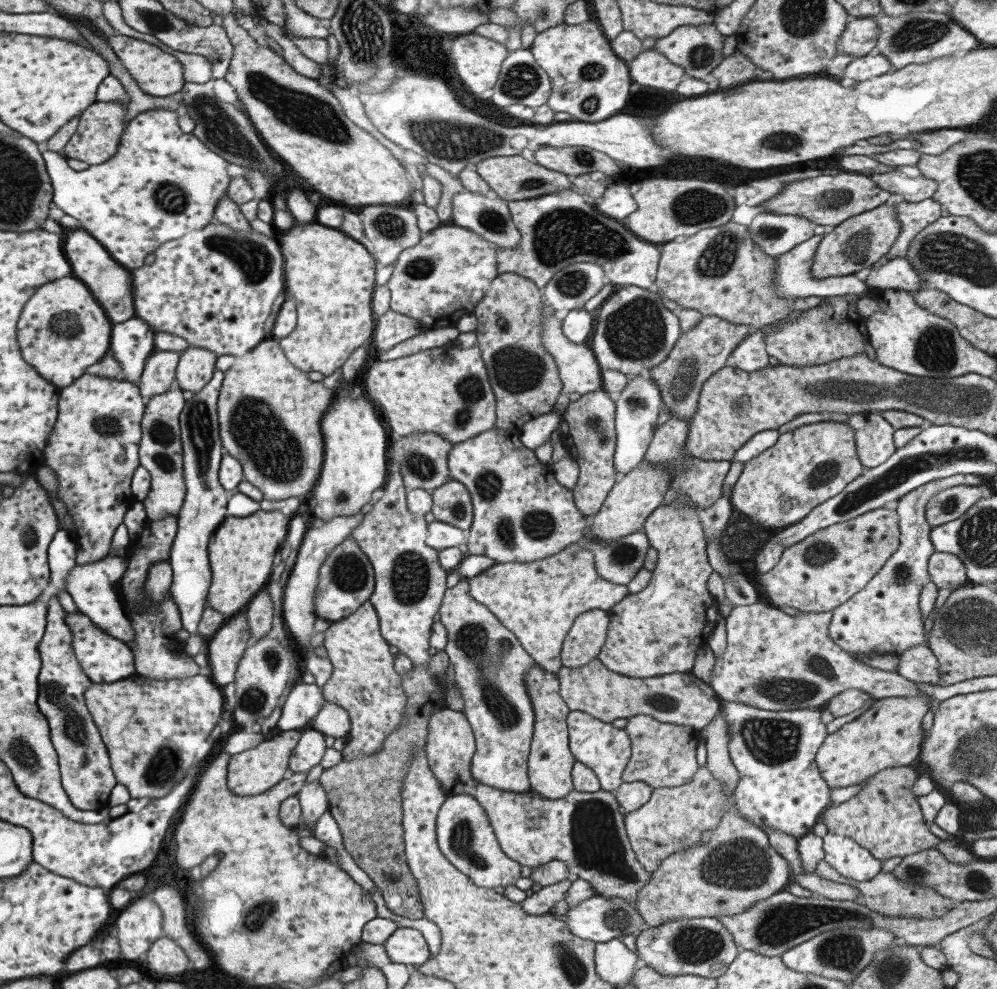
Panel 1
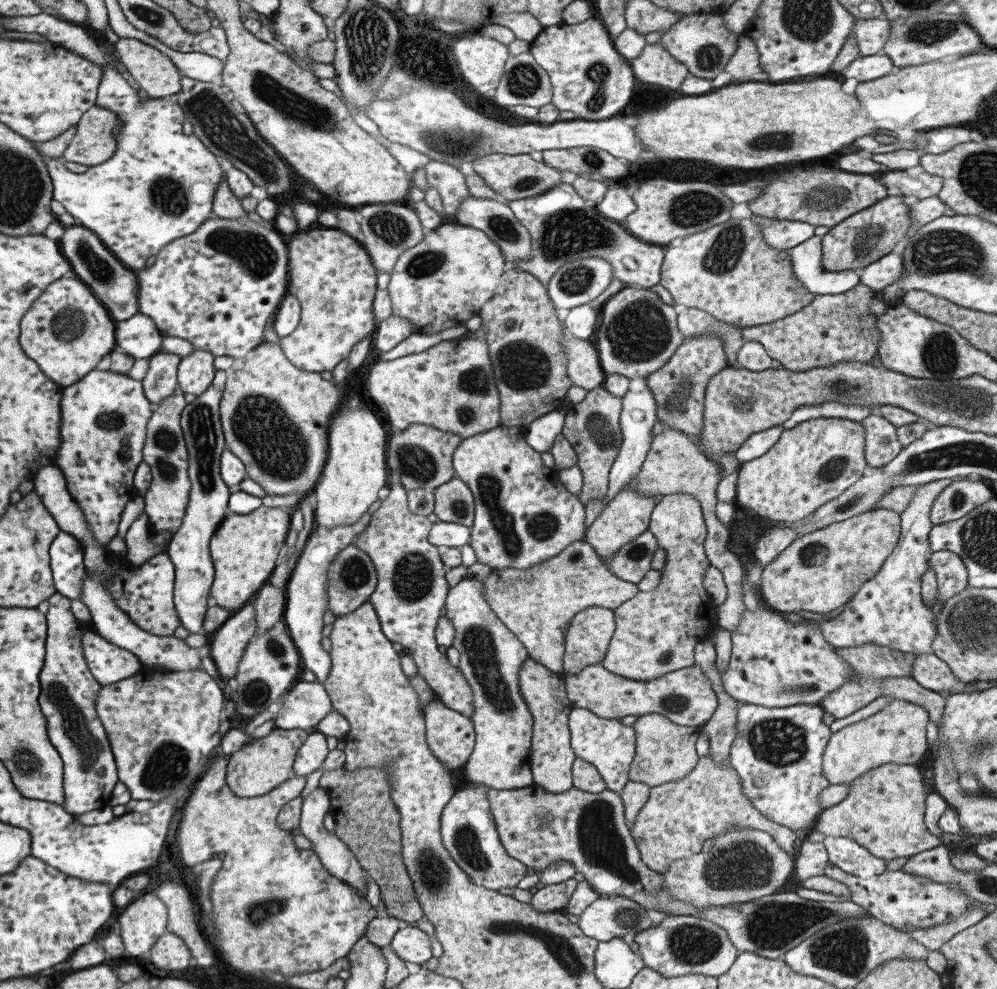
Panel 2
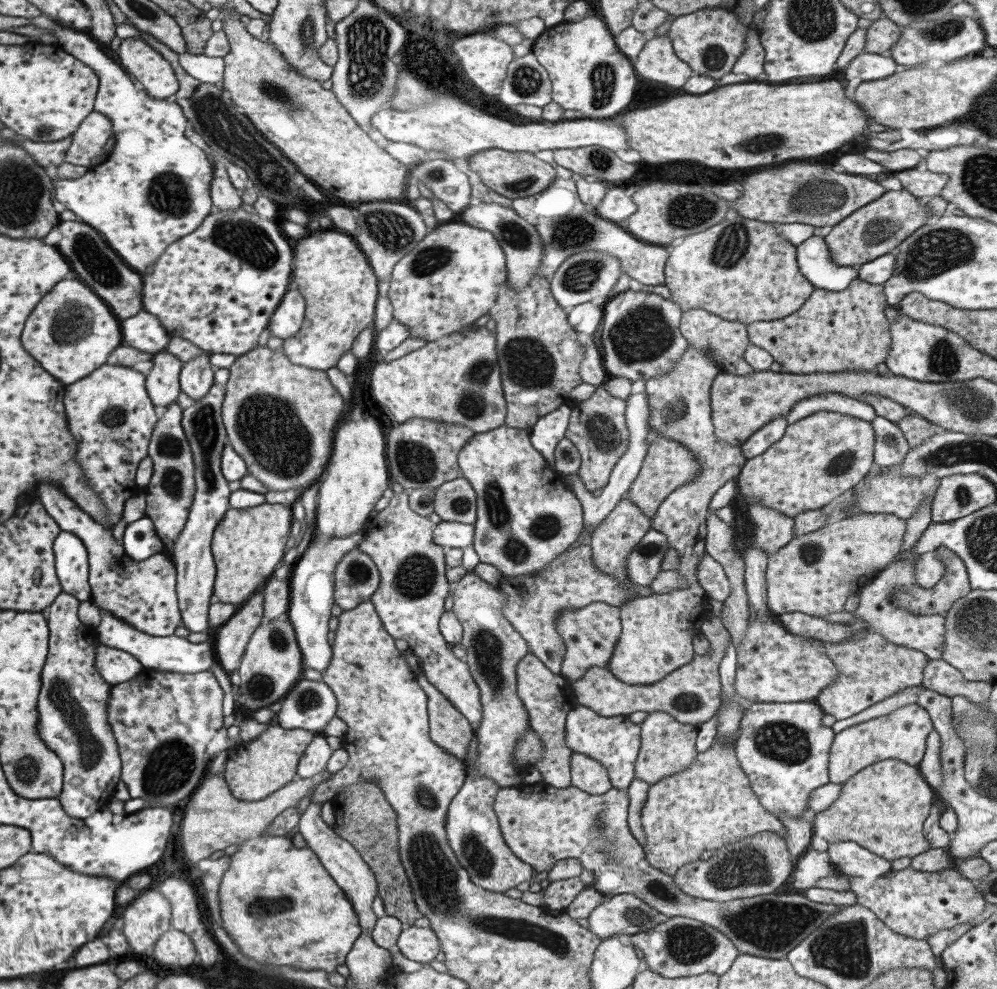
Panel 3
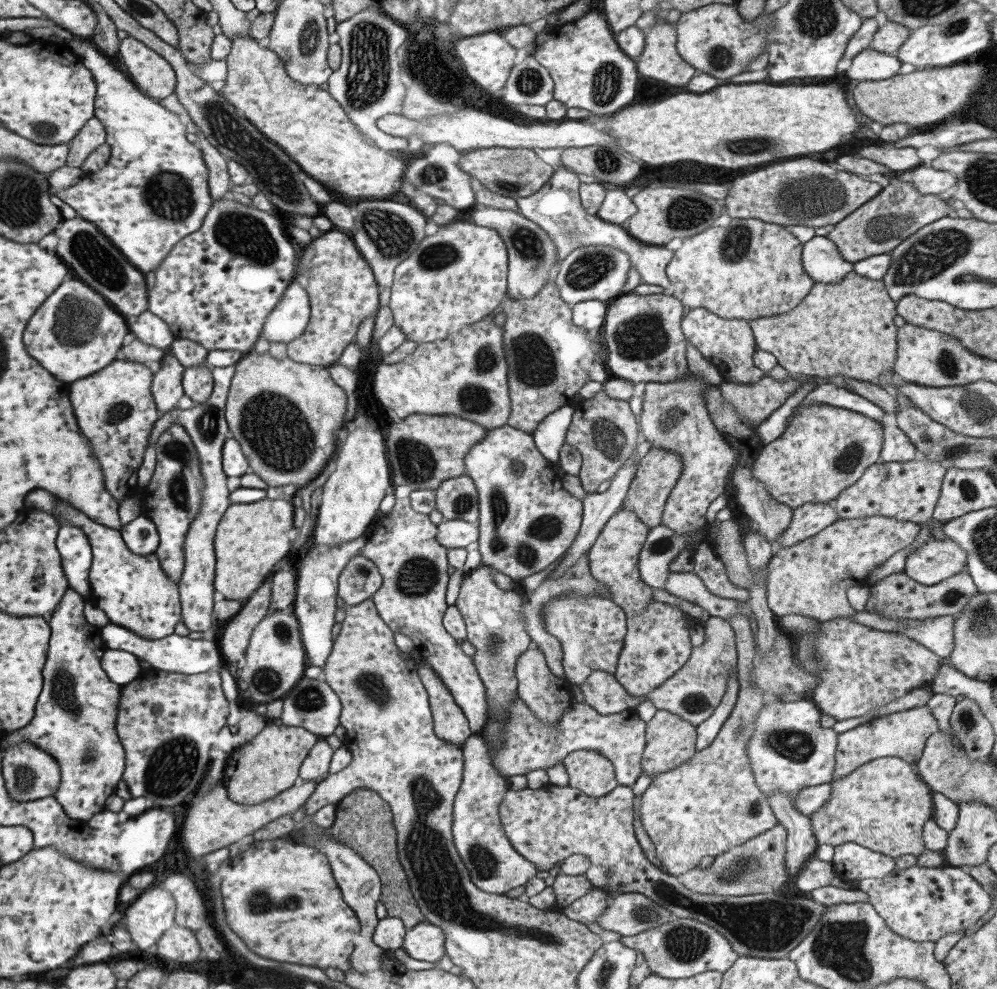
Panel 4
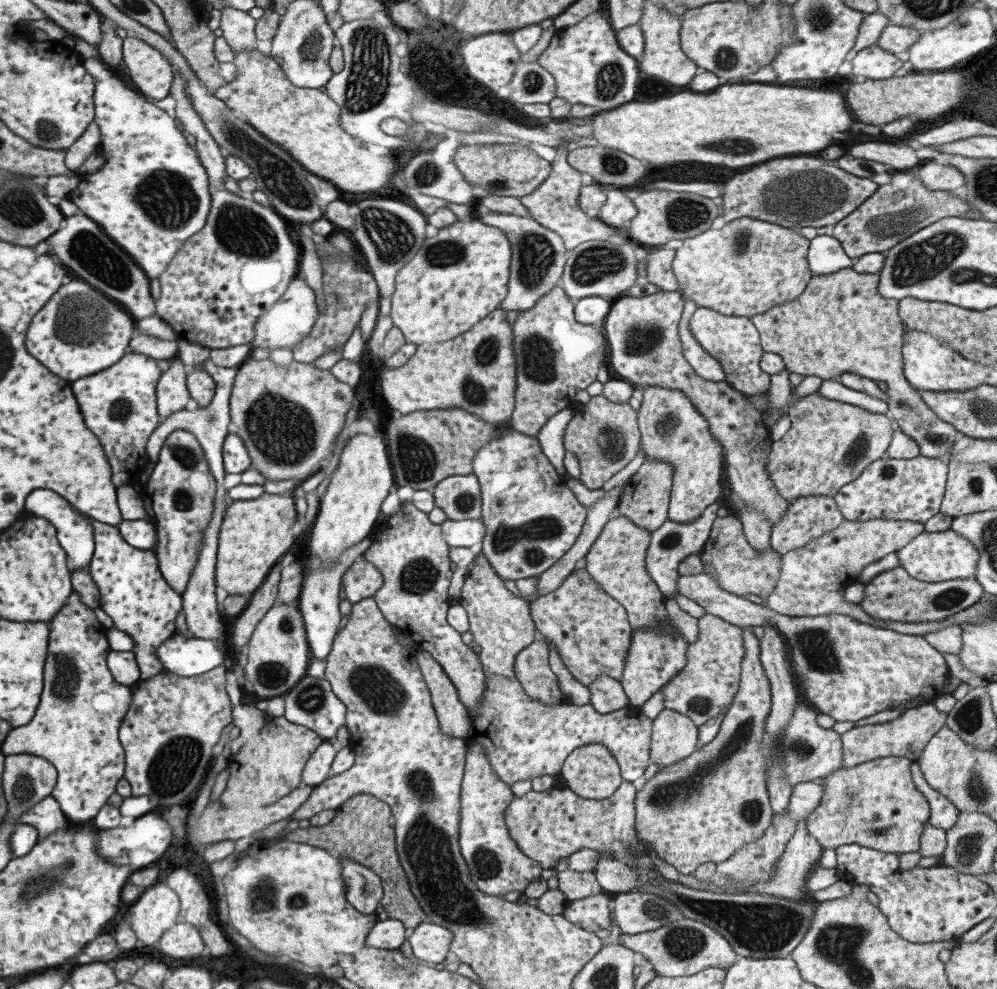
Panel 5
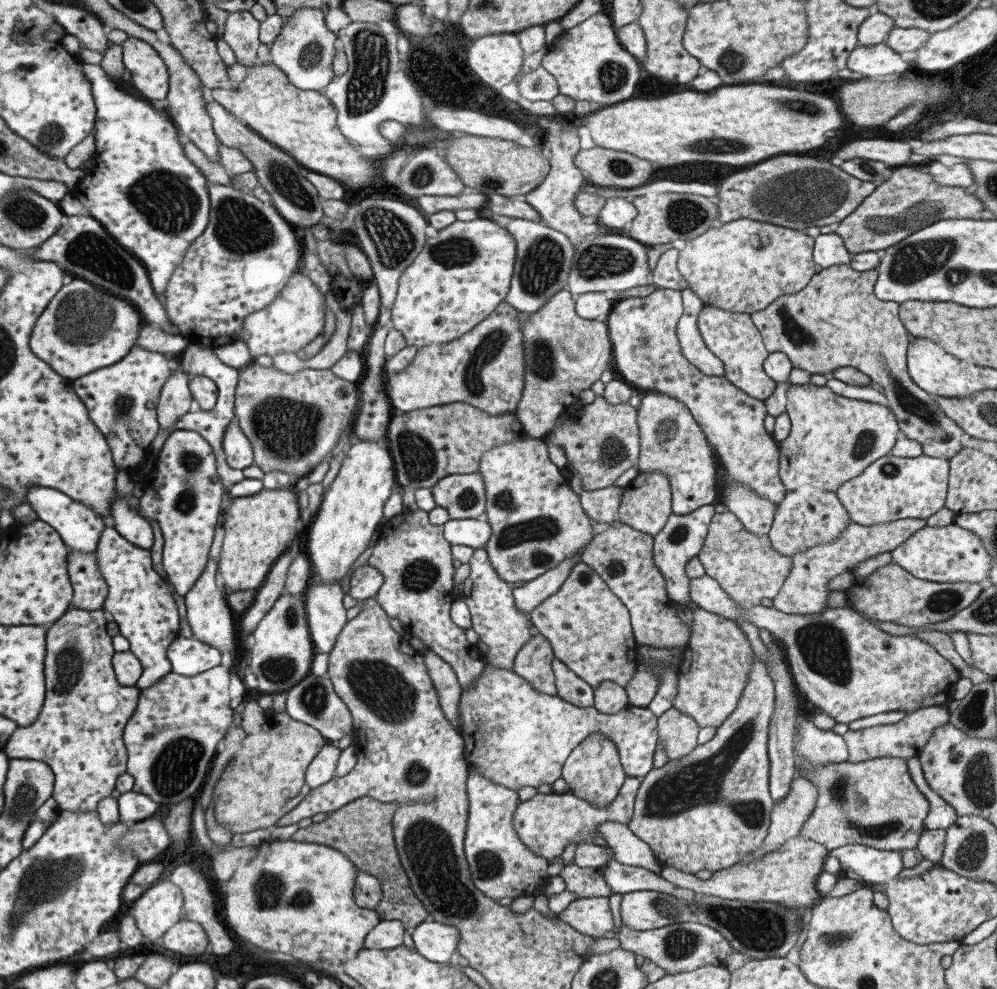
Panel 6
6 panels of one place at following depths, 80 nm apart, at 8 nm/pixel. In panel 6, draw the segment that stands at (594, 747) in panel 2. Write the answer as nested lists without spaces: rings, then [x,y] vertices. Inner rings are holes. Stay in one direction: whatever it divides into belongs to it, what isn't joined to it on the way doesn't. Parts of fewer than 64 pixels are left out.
[[[487,664],[472,685],[460,692],[458,700],[457,719],[461,723],[458,734],[463,740],[464,761],[479,773],[479,777],[485,777],[493,784],[509,790],[516,791],[522,786],[537,788],[541,784],[551,784],[559,779],[568,754],[591,734],[603,734],[613,742],[625,776],[641,780],[651,770],[657,742],[657,717],[647,707],[627,705],[615,714],[601,714],[594,707],[579,708],[564,702],[557,695],[537,692],[512,669],[501,669]]]

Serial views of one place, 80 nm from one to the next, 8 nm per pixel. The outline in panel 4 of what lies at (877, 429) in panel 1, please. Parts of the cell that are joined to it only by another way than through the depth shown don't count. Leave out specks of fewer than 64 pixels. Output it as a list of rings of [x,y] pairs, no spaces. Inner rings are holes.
[[[882,424],[884,442],[876,462],[907,462],[918,457],[915,445],[899,427]]]

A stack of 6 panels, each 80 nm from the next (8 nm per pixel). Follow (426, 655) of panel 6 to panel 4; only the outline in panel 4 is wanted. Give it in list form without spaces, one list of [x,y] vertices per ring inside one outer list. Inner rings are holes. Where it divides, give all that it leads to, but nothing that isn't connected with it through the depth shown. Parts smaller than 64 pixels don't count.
[[[422,658],[416,667],[416,673],[428,694],[433,733],[435,738],[461,746],[473,733],[469,730],[463,712],[453,702],[449,690],[430,668],[428,662]]]

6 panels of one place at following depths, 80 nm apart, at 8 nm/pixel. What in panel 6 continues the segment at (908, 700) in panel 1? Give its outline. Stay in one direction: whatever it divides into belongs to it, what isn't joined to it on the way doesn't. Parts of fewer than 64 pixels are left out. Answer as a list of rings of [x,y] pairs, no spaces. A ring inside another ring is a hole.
[[[944,706],[917,708],[913,713],[904,716],[897,723],[871,726],[862,730],[848,730],[842,735],[845,748],[847,748],[847,762],[862,762],[872,758],[911,758],[916,757],[921,748],[925,746],[931,732],[937,726],[945,725],[949,713]]]

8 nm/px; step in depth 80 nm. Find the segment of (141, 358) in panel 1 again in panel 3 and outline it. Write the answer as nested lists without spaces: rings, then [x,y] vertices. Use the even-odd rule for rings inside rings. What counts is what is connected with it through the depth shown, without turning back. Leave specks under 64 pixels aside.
[[[143,309],[137,316],[122,321],[124,344],[147,355],[154,355],[167,348],[171,335],[161,326],[158,318]]]

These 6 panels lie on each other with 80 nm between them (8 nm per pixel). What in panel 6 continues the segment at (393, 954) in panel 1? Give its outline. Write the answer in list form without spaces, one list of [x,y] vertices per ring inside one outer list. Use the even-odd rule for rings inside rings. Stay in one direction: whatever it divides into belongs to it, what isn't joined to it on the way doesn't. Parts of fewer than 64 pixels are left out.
[[[421,921],[410,930],[414,949],[423,958],[431,962],[445,963],[456,952],[459,940],[458,930],[454,926],[435,922]]]

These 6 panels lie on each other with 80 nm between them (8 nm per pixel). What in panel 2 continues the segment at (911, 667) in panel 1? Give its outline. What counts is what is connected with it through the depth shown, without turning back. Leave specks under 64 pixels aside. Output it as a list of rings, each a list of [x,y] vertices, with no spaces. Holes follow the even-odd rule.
[[[914,654],[911,677],[919,686],[939,693],[949,692],[950,695],[955,693],[973,693],[978,692],[969,683],[960,681],[951,669],[940,658],[931,654]]]

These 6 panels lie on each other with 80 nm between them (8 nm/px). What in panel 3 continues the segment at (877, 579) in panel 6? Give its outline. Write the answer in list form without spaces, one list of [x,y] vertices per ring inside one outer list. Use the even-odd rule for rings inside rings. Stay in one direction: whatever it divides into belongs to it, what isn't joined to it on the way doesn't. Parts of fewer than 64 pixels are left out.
[[[945,548],[937,549],[936,554],[946,569],[933,588],[921,588],[916,583],[894,588],[889,597],[891,605],[913,614],[943,616],[953,606],[953,601],[970,591],[968,574],[961,559]]]

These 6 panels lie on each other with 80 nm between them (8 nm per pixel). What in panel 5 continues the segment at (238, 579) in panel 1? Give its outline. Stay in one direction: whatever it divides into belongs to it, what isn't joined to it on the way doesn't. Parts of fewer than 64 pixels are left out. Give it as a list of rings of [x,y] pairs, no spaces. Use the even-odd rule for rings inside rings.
[[[261,493],[253,500],[235,500],[225,510],[218,532],[214,583],[228,595],[251,595],[277,558],[296,546],[298,520],[293,497]]]

